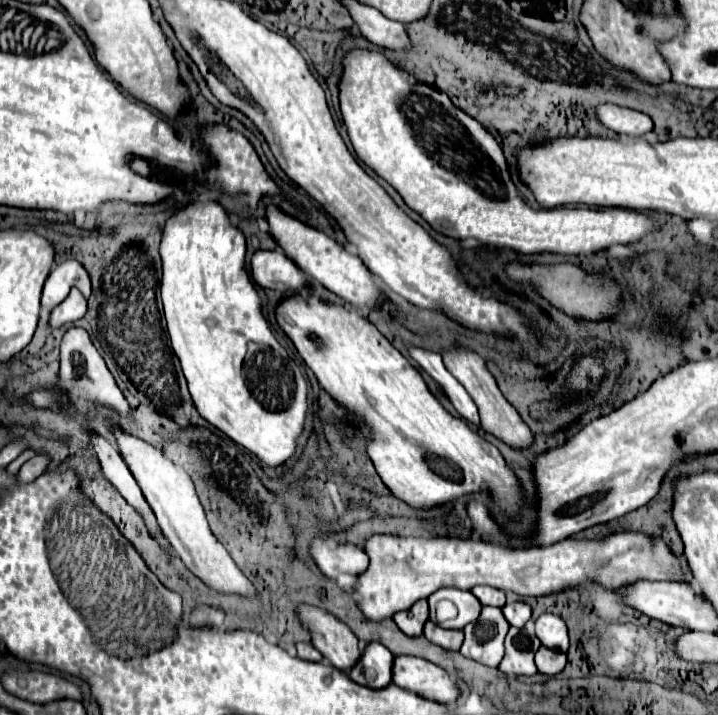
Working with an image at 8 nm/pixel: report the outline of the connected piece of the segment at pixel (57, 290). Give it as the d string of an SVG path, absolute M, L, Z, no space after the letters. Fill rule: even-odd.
M67 260L67 262L53 266L43 286L43 298L41 298L43 310L51 312L57 304L61 304L61 300L65 300L65 296L69 296L71 288L81 290L85 298L91 296L89 274L77 260Z

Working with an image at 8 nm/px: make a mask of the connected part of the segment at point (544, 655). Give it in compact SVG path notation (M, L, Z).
M541 646L537 650L537 656L535 656L535 664L537 664L539 672L547 674L547 676L559 674L565 668L565 662L567 662L567 656L563 652L555 652L555 650L549 650L545 646Z

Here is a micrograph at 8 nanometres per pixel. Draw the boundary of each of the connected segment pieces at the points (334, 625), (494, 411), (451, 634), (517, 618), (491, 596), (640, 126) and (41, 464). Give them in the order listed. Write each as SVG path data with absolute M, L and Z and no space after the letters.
M297 604L297 616L311 634L313 646L339 670L349 670L361 656L359 640L351 628L331 612L313 604Z
M449 350L449 352L443 352L443 362L445 362L447 370L465 386L465 390L469 392L469 396L477 404L483 430L491 432L493 436L499 436L505 444L515 446L515 448L525 448L533 440L529 426L521 420L517 410L505 400L505 396L501 394L501 390L499 390L499 386L493 378L493 374L487 370L483 358L479 358L473 352L467 352L467 350Z
M429 620L425 624L425 638L445 650L459 650L463 644L463 630L445 630Z
M513 602L513 604L503 606L503 616L507 618L507 622L511 626L517 626L517 628L523 628L529 622L531 614L533 614L533 610L527 602Z
M475 586L471 592L477 596L477 600L483 606L499 606L501 608L505 604L505 594L501 590L497 590L497 588L491 588L491 586Z
M601 102L595 106L595 116L601 124L605 124L609 130L615 130L617 134L647 134L653 128L653 122L647 114L641 114L639 110L629 110L617 104Z
M33 456L17 472L17 482L21 482L21 484L33 482L37 476L41 476L45 472L45 466L47 466L47 460L43 456Z

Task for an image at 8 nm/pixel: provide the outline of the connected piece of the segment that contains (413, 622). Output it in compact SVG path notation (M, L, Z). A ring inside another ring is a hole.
M419 600L417 604L413 604L409 610L399 612L393 616L395 624L399 626L399 630L407 636L421 636L423 634L423 624L429 618L429 606L427 600Z

